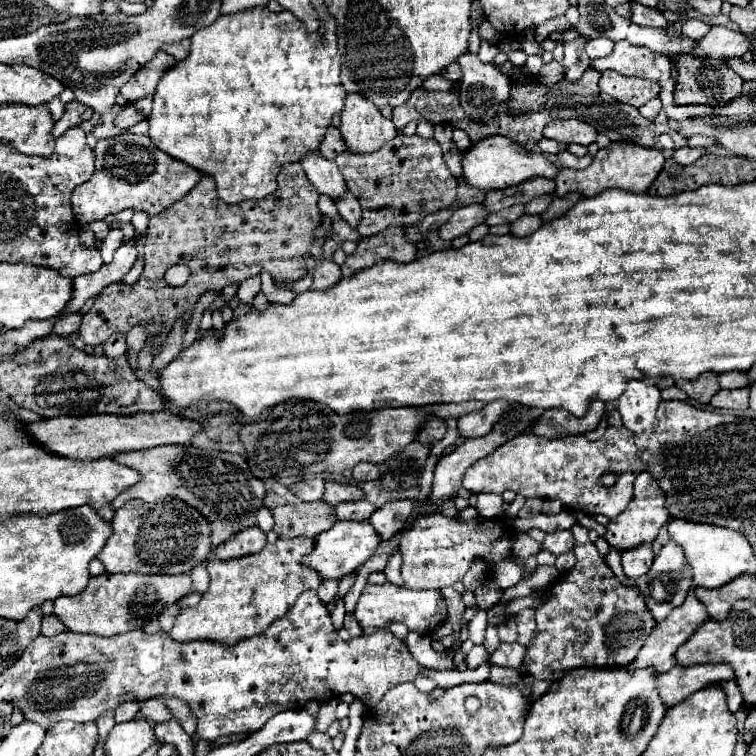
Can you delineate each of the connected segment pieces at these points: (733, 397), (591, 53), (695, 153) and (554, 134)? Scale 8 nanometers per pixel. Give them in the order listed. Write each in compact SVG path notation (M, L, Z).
M748 387L724 389L712 397L710 405L716 409L748 409L748 397L750 397Z
M598 37L598 39L590 39L584 43L584 51L590 59L596 59L596 57L606 57L610 53L610 49L614 47L614 43L606 37Z
M682 147L682 149L676 149L674 151L674 161L680 163L680 165L690 165L694 163L700 155L704 155L704 149L690 149L690 147Z
M556 119L546 125L544 137L554 139L558 143L590 145L596 141L596 129L586 127L586 123L582 123L578 119Z

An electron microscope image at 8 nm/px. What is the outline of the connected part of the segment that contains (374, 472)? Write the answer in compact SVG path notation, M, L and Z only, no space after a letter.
M358 463L354 469L352 469L352 477L356 481L376 481L380 477L380 471L374 463Z

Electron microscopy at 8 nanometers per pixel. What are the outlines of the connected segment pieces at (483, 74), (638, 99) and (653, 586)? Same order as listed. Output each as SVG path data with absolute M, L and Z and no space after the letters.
M466 51L456 63L462 69L460 105L474 121L490 121L500 113L500 103L510 95L510 79L494 63L482 63L478 55Z
M604 71L600 77L600 89L616 101L637 108L660 93L658 83L640 77L624 77L618 71Z
M674 541L666 543L660 551L658 557L654 557L654 563L650 567L650 571L642 577L638 577L634 581L634 585L638 585L640 593L644 595L644 601L646 601L646 607L648 611L652 613L654 621L660 623L664 617L670 615L670 611L678 605L682 605L688 589L692 587L692 581L690 581L690 567L686 565L686 559L684 559L684 553L682 549L678 549L678 545L674 545Z

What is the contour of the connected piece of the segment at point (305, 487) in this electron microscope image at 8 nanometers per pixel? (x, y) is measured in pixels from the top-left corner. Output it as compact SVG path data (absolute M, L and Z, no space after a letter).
M316 477L316 479L306 479L306 481L292 483L290 491L296 497L300 497L302 501L318 501L318 499L322 499L322 493L324 493L324 479Z

